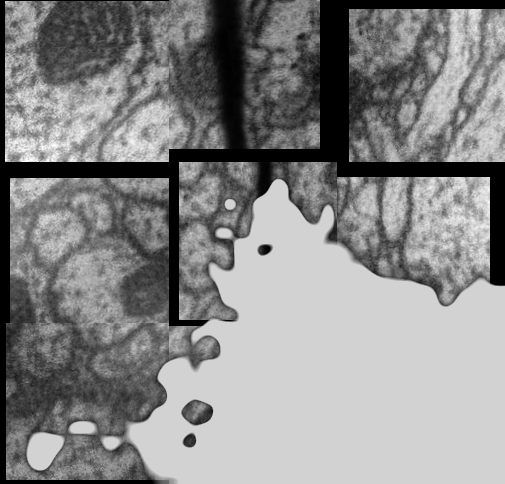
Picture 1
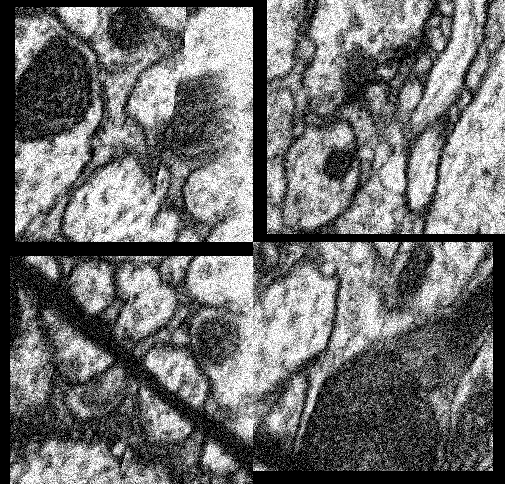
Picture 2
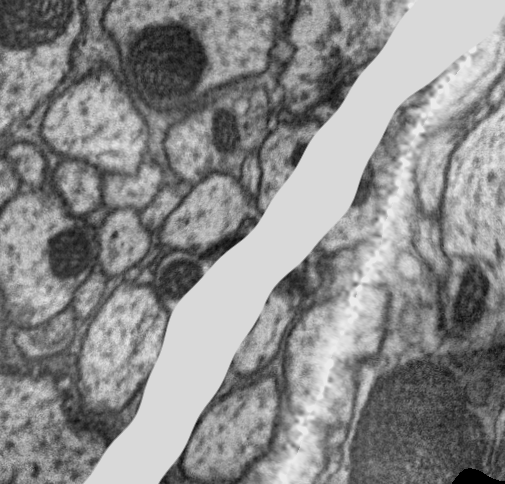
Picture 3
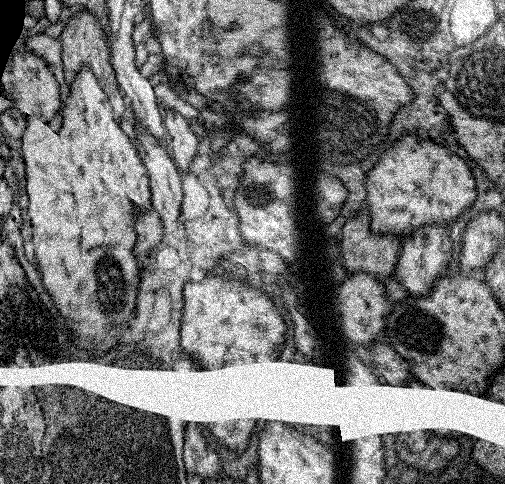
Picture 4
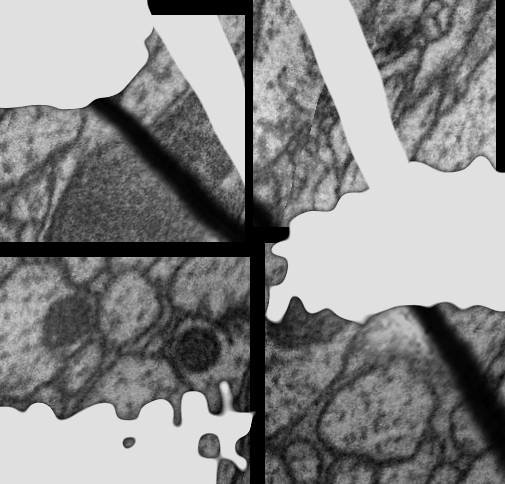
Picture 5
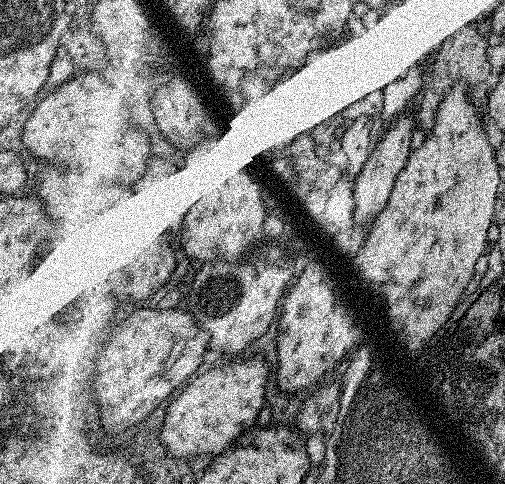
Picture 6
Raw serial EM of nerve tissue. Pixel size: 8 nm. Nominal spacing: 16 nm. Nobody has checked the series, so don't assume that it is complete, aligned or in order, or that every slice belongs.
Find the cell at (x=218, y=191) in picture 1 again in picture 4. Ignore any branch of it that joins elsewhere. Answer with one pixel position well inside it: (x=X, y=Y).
(x=364, y=254)

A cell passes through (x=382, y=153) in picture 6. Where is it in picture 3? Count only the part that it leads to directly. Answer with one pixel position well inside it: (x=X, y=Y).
(x=434, y=157)

